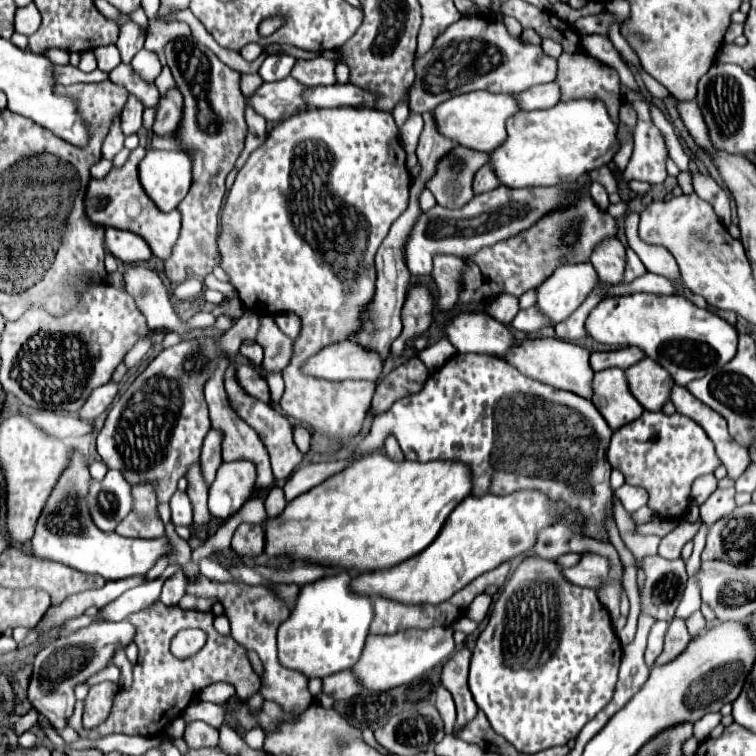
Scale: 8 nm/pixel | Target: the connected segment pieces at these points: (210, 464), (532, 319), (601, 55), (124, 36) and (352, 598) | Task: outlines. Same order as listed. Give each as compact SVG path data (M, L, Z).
M211 429L203 441L203 475L207 483L213 483L217 469L221 467L221 441L223 435L217 429Z
M529 307L529 309L519 311L519 313L515 315L515 319L511 321L511 325L513 325L517 331L529 335L529 333L539 331L539 329L545 327L545 317L543 317L541 313L537 313L537 307Z
M585 35L585 37L581 39L581 43L583 43L583 49L585 49L589 55L601 59L601 61L607 63L607 65L613 65L615 71L619 73L621 81L623 81L627 87L639 91L639 85L637 85L637 81L635 81L631 69L629 69L627 63L619 57L617 49L613 47L613 43L611 43L605 35Z
M135 21L123 23L119 31L119 41L117 41L121 61L131 63L133 55L143 49L143 41L145 41L145 29L141 25L137 25Z
M347 571L307 583L301 587L289 619L281 623L277 633L281 665L301 671L307 677L321 679L325 675L351 669L363 653L371 621L371 599L351 589L351 575Z

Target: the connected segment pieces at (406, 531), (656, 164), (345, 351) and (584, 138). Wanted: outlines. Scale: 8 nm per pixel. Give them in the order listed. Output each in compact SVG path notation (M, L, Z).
M373 451L369 455L363 455L359 461L353 461L349 467L345 467L343 471L335 473L333 477L329 477L327 481L323 481L321 485L313 487L311 491L299 495L297 499L293 499L291 503L287 503L285 511L277 517L277 519L269 519L267 521L267 529L265 529L265 537L267 537L267 545L265 545L265 553L267 555L277 555L277 551L285 551L285 555L293 555L293 559L309 559L311 563L321 563L321 565L331 565L331 567L345 567L345 569L357 569L357 571L365 571L365 569L385 569L385 567L393 567L417 553L421 553L423 549L427 549L435 537L439 535L443 523L447 521L449 513L473 491L473 473L469 471L469 465L461 463L461 461L427 461L427 463L419 463L419 461L393 461L391 457L387 457L383 451Z
M633 101L633 105L639 115L635 125L635 149L627 169L623 171L623 177L625 181L639 179L647 183L663 183L668 176L664 137L651 121L649 105L645 101Z
M341 341L323 347L317 355L311 355L301 371L311 377L343 381L343 379L367 379L377 381L383 363L377 355L369 355L369 351L361 351L357 343Z
M573 99L573 101L561 101L553 109L519 111L517 115L513 115L513 119L509 119L507 131L509 131L507 143L503 143L501 147L497 147L495 153L491 153L489 163L493 163L501 183L509 187L575 183L583 175L603 165L609 165L615 153L621 149L621 141L617 137L619 125L611 119L605 103L599 99Z

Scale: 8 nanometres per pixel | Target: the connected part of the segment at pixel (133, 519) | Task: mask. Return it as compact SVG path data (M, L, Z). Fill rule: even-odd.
M135 487L133 489L133 509L131 513L117 525L115 533L123 537L161 537L165 527L157 513L157 501L153 495L153 487Z

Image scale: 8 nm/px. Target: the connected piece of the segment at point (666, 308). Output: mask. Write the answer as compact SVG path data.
M629 293L603 299L589 315L589 335L607 345L637 345L647 357L663 365L677 385L687 385L707 373L707 367L723 367L737 353L737 331L725 319L699 309L685 297Z

